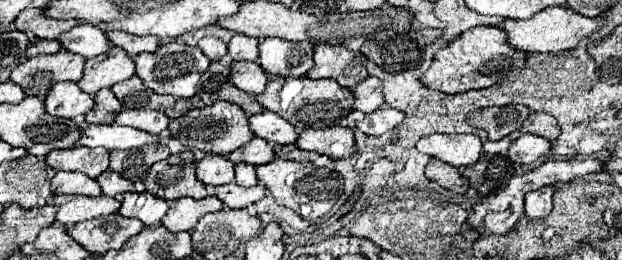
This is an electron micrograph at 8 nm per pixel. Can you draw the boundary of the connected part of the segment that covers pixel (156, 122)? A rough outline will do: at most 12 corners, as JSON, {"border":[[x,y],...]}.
{"border":[[126,108],[114,122],[160,134],[170,118],[160,110]]}

